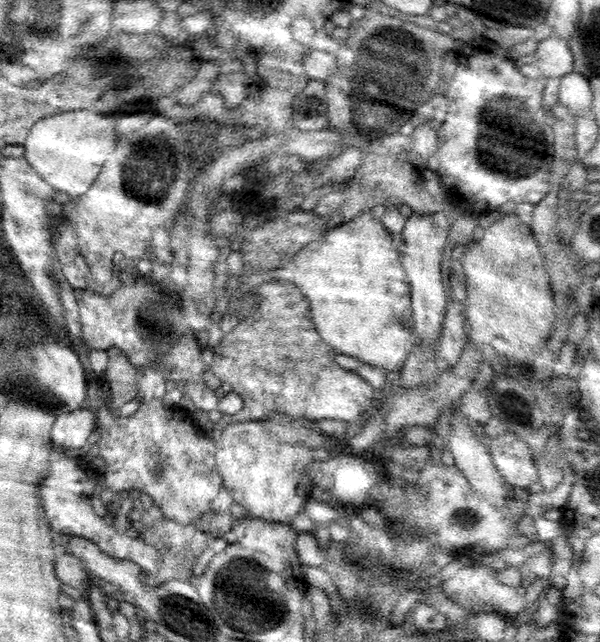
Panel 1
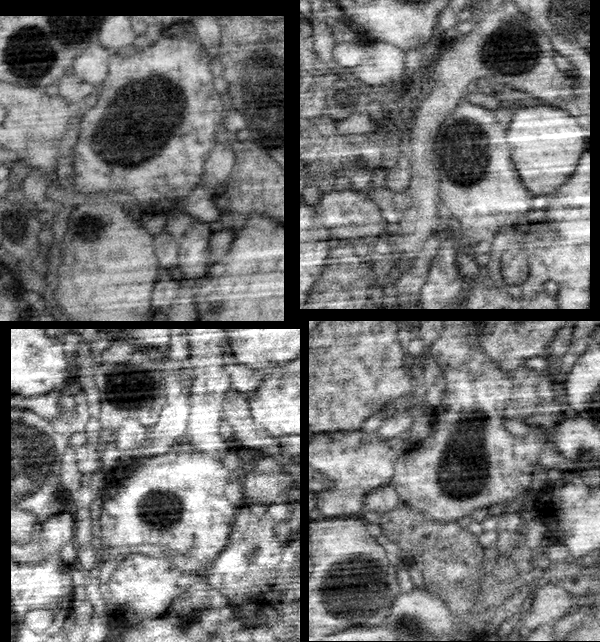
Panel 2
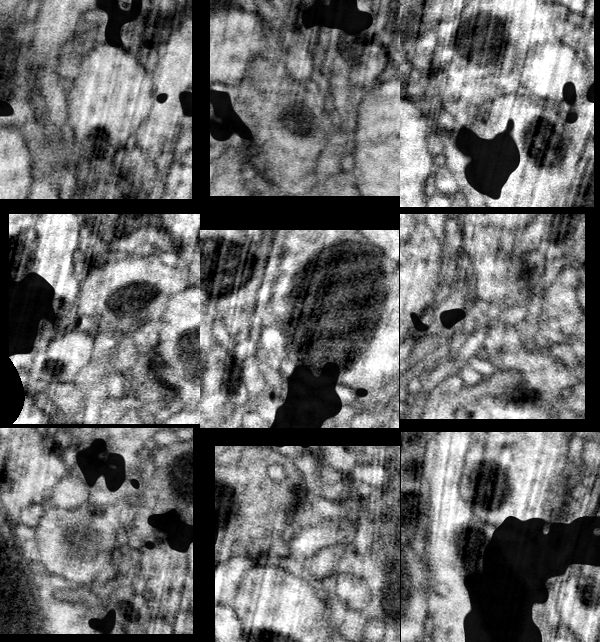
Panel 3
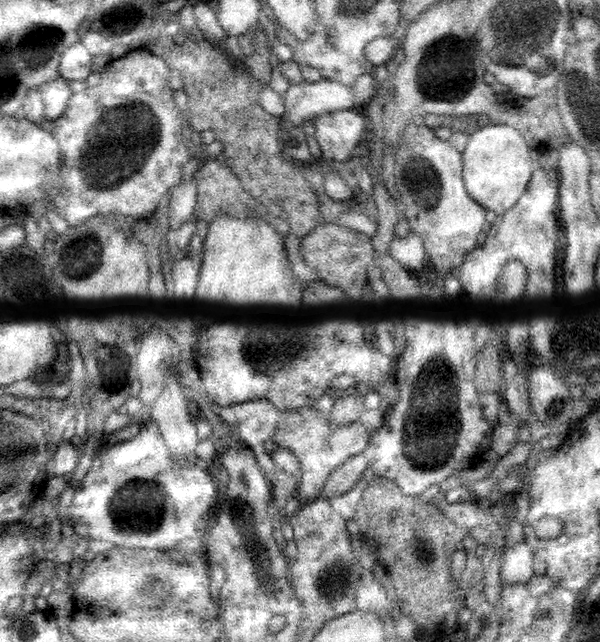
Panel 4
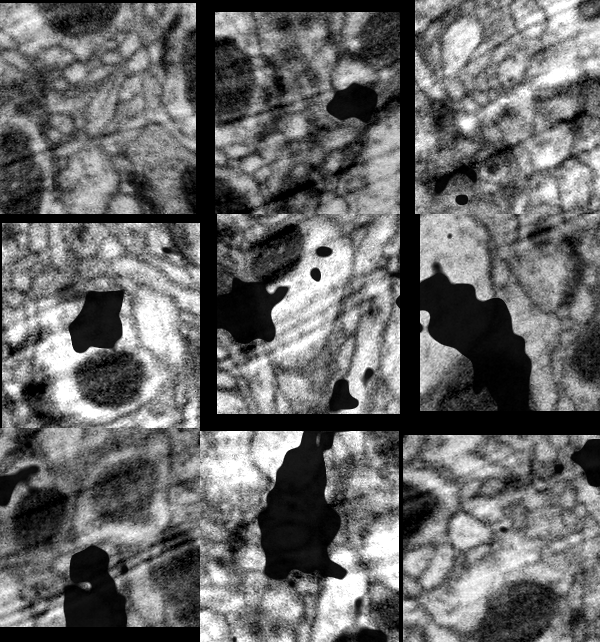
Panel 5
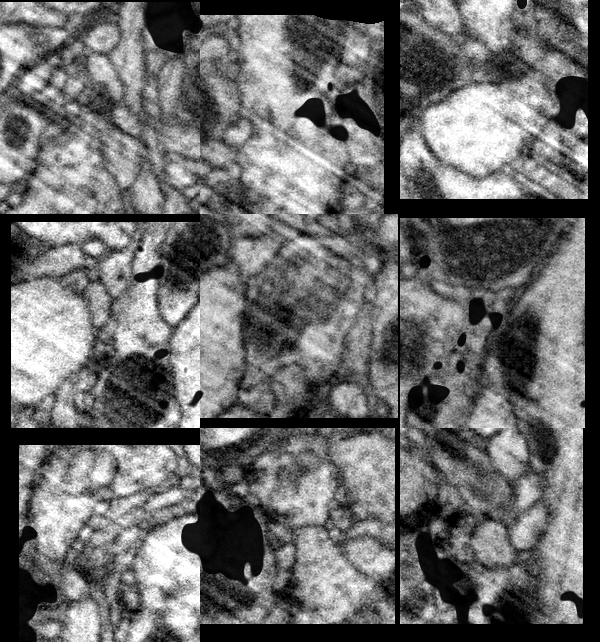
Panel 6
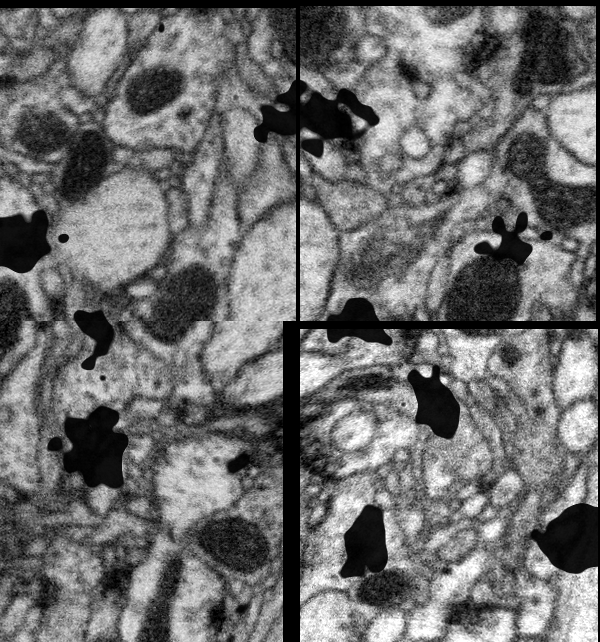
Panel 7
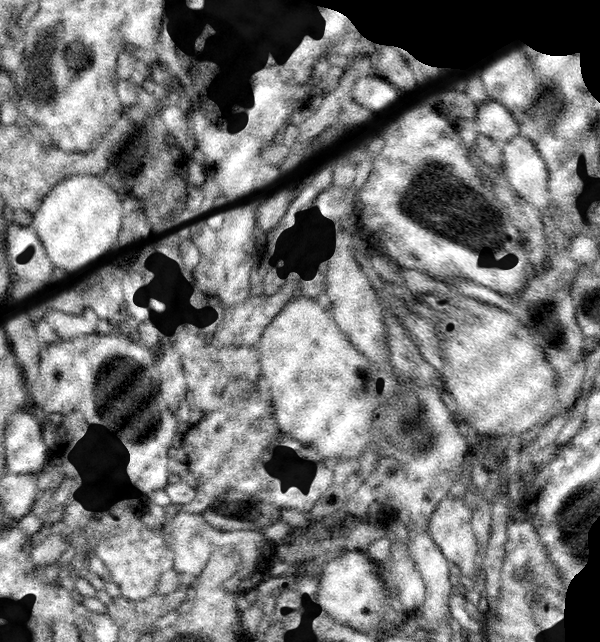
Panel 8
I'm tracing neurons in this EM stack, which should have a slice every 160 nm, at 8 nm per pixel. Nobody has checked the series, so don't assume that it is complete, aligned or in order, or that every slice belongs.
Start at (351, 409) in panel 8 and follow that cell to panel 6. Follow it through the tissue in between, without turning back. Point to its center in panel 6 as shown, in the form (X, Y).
(201, 335)

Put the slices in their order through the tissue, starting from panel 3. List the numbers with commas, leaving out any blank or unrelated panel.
3, 5, 4, 2, 1, 8, 7, 6

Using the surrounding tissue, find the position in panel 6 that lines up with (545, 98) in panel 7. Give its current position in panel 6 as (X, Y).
(418, 111)

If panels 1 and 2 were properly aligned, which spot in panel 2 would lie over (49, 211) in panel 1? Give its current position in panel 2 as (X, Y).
(567, 211)

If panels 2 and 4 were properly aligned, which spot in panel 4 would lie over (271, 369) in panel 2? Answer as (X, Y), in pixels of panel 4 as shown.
(223, 333)

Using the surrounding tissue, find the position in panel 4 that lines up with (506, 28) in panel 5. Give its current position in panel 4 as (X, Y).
(292, 0)

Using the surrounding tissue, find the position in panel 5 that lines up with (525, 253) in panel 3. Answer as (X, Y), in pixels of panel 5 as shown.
(275, 373)

